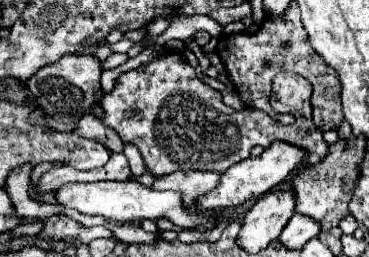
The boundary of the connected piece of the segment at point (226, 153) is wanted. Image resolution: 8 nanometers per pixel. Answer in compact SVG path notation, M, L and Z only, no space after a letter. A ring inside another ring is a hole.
M174 51L160 53L144 69L128 71L118 77L118 83L106 101L102 101L102 123L114 129L122 143L132 143L142 153L146 169L154 177L168 175L178 169L196 171L218 171L224 173L230 165L246 159L250 149L256 145L270 147L272 141L286 141L308 151L308 163L318 163L328 155L328 143L310 121L296 121L292 125L282 125L274 121L268 113L260 109L234 111L224 105L220 91L202 83L196 71ZM138 73L144 73L144 97L134 97L138 93Z

